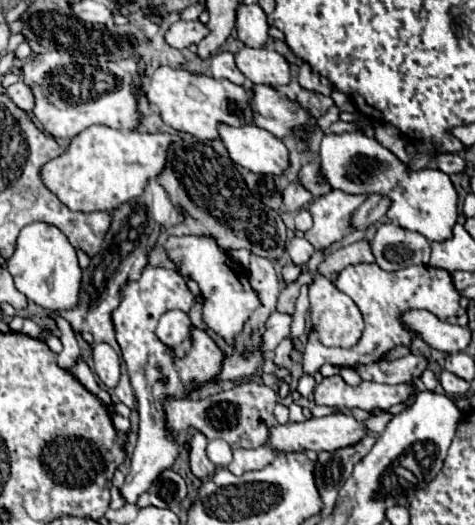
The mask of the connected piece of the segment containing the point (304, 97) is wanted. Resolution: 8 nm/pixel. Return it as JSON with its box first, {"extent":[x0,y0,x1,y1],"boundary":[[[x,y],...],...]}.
{"extent":[297,93,333,117],"boundary":[[[299,93],[297,95],[297,103],[305,109],[309,109],[315,117],[321,117],[325,113],[323,109],[323,103],[327,103],[327,109],[331,107],[333,99],[331,97],[325,97],[325,95],[319,95],[319,93]]]}

